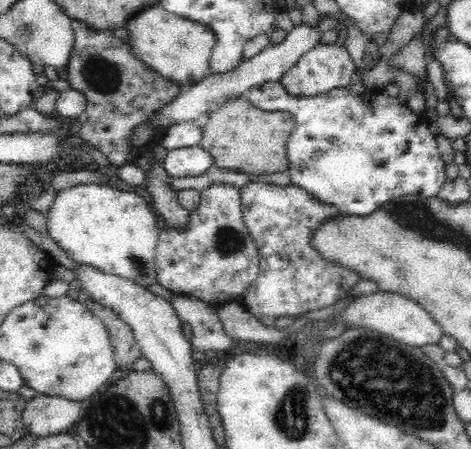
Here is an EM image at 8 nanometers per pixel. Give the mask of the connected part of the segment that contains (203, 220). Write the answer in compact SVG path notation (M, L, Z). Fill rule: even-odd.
M212 184L201 191L200 205L190 216L188 230L165 228L157 244L156 277L160 284L178 296L190 296L211 306L240 300L245 288L259 273L259 250L244 225L240 189L228 184Z

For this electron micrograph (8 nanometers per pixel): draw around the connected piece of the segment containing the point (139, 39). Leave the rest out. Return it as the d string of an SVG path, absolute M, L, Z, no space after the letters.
M156 4L140 12L126 24L126 40L132 52L160 75L180 84L194 85L211 75L210 58L215 47L216 37L210 26L168 12Z

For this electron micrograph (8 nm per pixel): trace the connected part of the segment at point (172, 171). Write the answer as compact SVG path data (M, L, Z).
M200 145L168 151L163 168L169 177L196 178L208 172L213 165L212 155Z

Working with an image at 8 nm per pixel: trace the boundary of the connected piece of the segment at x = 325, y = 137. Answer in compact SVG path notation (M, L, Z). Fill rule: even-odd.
M266 81L260 86L254 86L248 91L248 99L254 106L257 106L260 110L270 112L286 112L290 113L294 117L294 130L286 142L288 161L291 162L287 170L288 177L291 184L294 184L298 188L302 188L305 192L311 194L318 201L323 204L330 204L339 210L340 213L348 216L368 216L379 210L385 203L390 203L392 200L398 199L402 196L415 195L421 198L431 198L438 195L441 188L447 182L447 165L442 161L442 156L438 152L438 145L436 144L435 134L430 132L428 126L430 120L424 113L416 113L409 110L407 106L404 106L403 102L399 102L396 97L388 96L386 92L379 91L376 96L370 96L370 98L363 98L361 94L354 94L348 91L347 88L332 88L330 92L324 92L318 96L300 97L296 95L290 95L286 91L286 87L280 83L280 81Z

